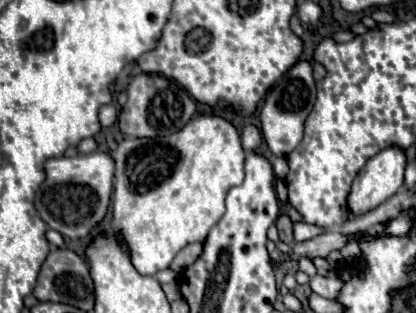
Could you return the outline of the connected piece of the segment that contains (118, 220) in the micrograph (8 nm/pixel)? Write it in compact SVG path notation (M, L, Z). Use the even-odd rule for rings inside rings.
M198 115L198 117L192 117L180 131L168 135L168 137L130 137L130 139L124 139L118 143L116 151L112 153L112 159L114 159L114 165L116 165L116 181L114 181L114 219L112 219L112 231L114 233L120 233L126 243L130 245L130 253L132 253L132 263L136 267L136 271L140 275L156 275L156 271L160 269L166 269L172 259L176 257L176 253L186 247L188 243L194 243L194 241L204 241L208 237L208 231L220 221L220 217L224 215L226 207L224 207L224 195L228 191L228 187L234 187L234 185L240 185L242 179L244 179L244 149L242 149L242 143L240 143L240 133L238 129L224 117L220 115Z

